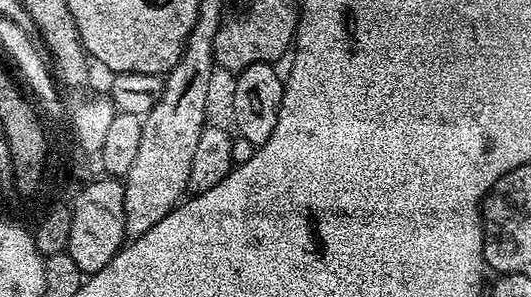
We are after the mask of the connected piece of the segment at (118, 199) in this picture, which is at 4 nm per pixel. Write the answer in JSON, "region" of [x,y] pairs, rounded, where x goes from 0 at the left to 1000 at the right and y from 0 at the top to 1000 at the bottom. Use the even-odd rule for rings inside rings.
{"region":[[[186,593],[164,623],[143,663],[134,721],[134,788],[128,795],[122,852],[136,862],[143,902],[168,929],[188,916],[211,862],[218,862],[239,811],[234,754],[234,623],[220,596]]]}

